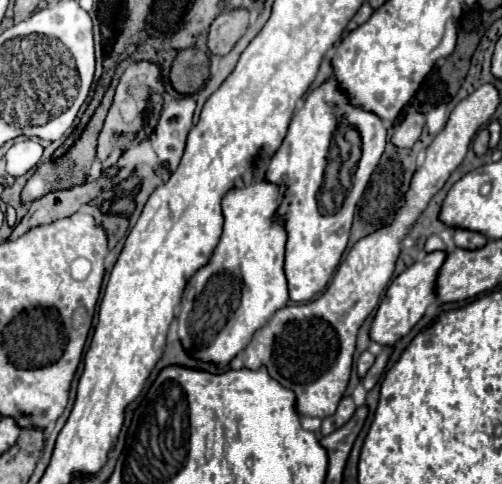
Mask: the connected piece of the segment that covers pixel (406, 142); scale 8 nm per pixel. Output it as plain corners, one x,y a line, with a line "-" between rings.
410,110
406,118
394,128
392,144
398,148
412,148
414,142
420,138
422,128
424,128
424,114

